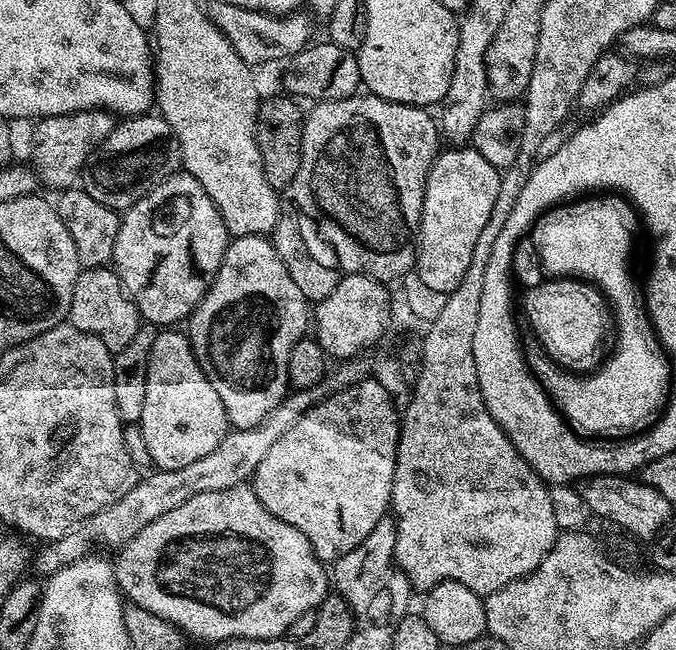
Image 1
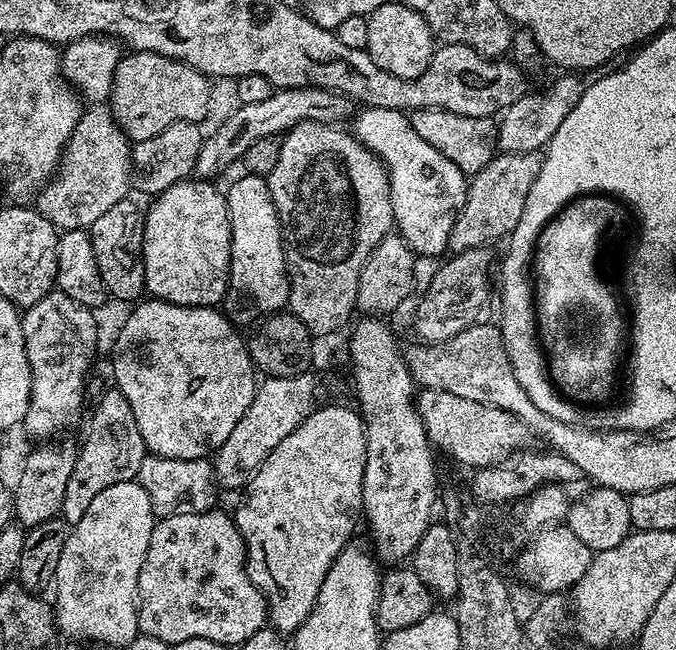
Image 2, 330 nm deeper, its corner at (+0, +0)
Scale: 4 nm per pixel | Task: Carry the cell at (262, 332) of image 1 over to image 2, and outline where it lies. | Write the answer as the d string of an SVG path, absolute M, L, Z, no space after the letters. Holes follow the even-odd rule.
M251 174L243 175L226 188L232 227L226 312L237 325L251 325L281 311L287 305L288 263L284 257L284 233L280 231L280 219L267 179Z

